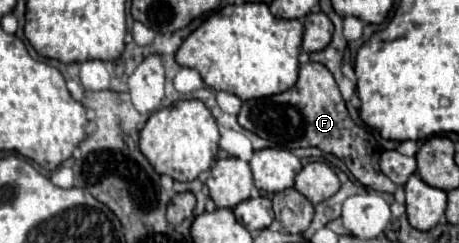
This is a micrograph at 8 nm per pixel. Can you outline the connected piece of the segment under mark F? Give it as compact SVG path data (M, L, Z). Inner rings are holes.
M321 63L301 65L299 79L289 91L263 99L243 101L237 121L243 129L271 141L273 145L279 145L281 149L319 147L325 153L333 153L335 157L345 161L347 169L361 185L371 187L379 193L395 193L397 189L397 185L379 169L379 143L367 129L357 127L351 121L333 75Z

